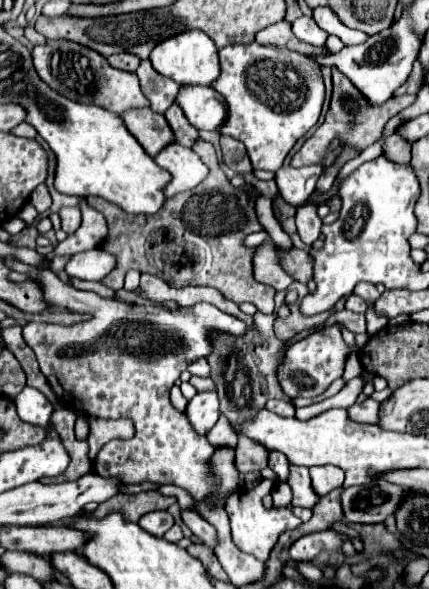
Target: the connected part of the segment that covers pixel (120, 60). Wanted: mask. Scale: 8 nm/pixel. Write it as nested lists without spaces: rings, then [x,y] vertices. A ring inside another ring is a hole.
[[[114,54],[108,58],[108,62],[118,70],[130,70],[130,72],[136,72],[140,64],[140,60],[134,54]]]

